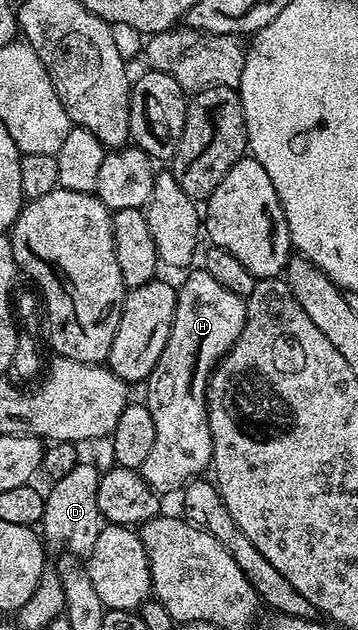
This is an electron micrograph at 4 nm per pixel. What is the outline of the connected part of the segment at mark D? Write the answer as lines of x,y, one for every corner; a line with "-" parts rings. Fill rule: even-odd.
79,463
73,466
73,469
66,470
53,483
52,490
47,490
42,533
51,548
53,545
56,549
72,549
73,555
76,556
73,558
84,559
106,524
103,515
98,511
98,483
101,472
92,466

